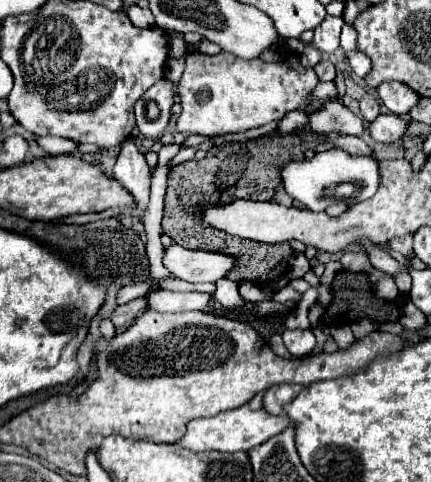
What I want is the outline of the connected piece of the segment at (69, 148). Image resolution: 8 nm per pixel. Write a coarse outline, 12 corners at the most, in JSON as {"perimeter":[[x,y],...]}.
{"perimeter":[[38,136],[48,154],[72,154],[78,142],[54,136]]}

